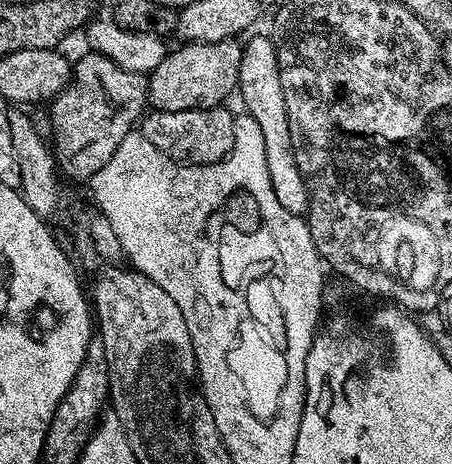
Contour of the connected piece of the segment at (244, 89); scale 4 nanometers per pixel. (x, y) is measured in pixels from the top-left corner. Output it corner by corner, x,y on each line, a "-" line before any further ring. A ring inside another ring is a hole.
267,34
254,36
249,43
243,44
243,48
238,95
244,98
243,110
254,117
254,121
258,121
258,126
262,129
262,141
266,141
266,169
270,169
270,185
274,185
274,197
278,197
282,207
290,209
290,213
304,215
308,209
308,190
298,169
298,161
294,161
294,149
290,141
290,117
286,117
286,101
282,97
282,77
278,73
276,50

